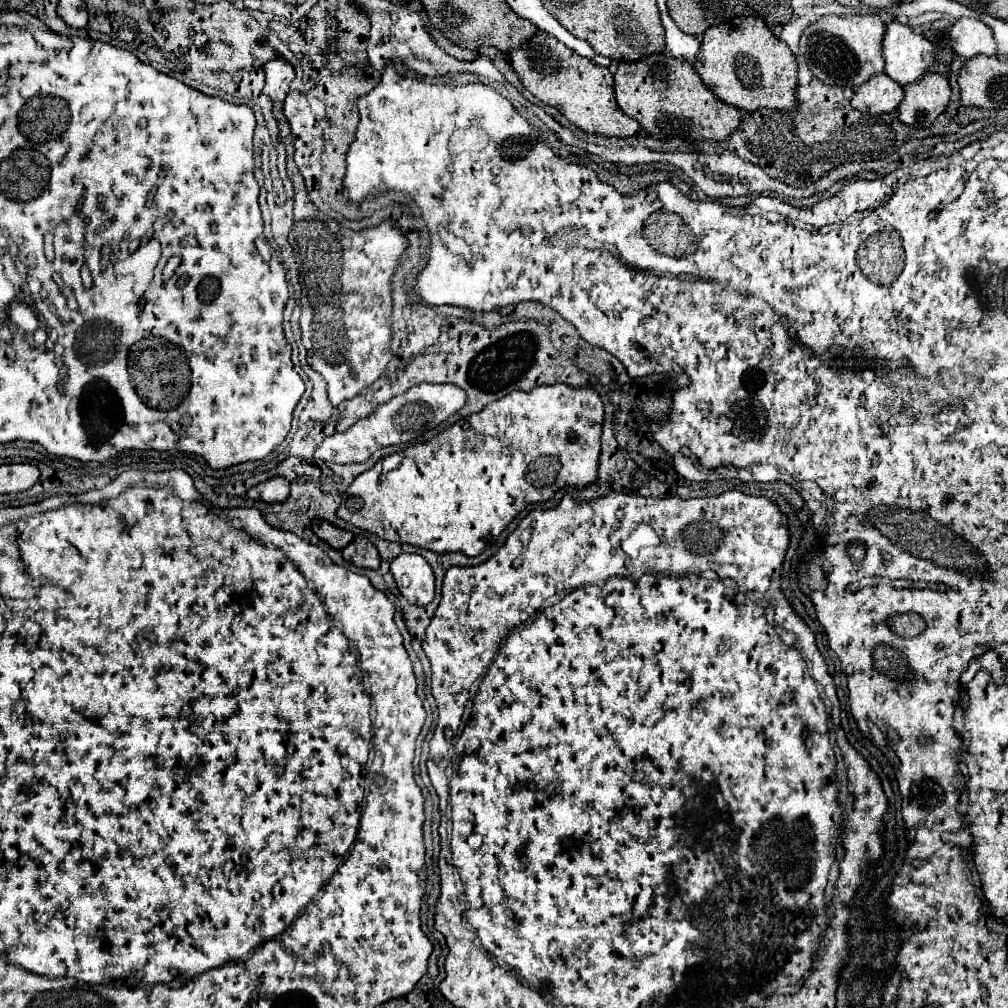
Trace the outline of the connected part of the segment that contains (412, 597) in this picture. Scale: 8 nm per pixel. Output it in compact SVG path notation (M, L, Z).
M401 554L391 562L391 574L397 582L399 592L417 606L433 602L435 578L433 570L421 554Z

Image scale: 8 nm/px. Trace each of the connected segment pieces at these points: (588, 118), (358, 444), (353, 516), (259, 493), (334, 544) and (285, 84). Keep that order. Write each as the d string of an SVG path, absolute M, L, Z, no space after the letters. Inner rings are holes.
M539 30L519 48L509 52L509 62L517 72L521 84L543 104L557 108L571 124L579 126L589 134L629 138L637 134L639 122L623 114L613 96L613 74L609 68L595 64L591 58L575 54L565 48L551 34Z
M417 384L411 390L395 396L387 404L377 406L377 410L371 416L353 424L347 432L327 436L323 444L315 450L315 460L335 462L335 464L365 462L379 448L413 442L425 430L437 428L449 416L459 412L465 404L467 404L467 394L463 392L463 388L455 384Z
M553 384L553 386L539 386L531 392L511 392L503 400L497 400L495 404L487 404L481 412L468 418L461 418L447 428L445 432L437 434L433 440L407 448L403 452L403 460L397 468L389 470L387 474L381 472L381 460L367 472L363 472L345 492L345 498L337 510L337 516L361 530L367 530L371 534L377 534L383 540L399 542L399 544L411 544L419 546L437 554L443 552L461 552L467 556L479 556L487 548L487 540L492 542L501 536L501 532L513 522L513 518L527 506L535 502L547 502L551 500L559 490L573 486L573 488L585 488L589 484L595 484L599 478L599 454L601 454L601 426L603 426L603 402L599 394L587 384L587 386L567 386L567 384Z
M271 478L267 482L261 482L257 486L253 486L249 492L247 492L249 498L253 500L263 500L263 502L269 502L269 504L275 504L275 502L285 502L287 496L289 496L289 484L285 478Z
M319 518L313 520L313 532L335 550L343 550L353 540L351 532L341 530L341 528L337 528L337 526L333 526L333 524L325 522L325 520L319 520Z
M271 60L263 66L265 72L265 88L263 94L267 94L273 100L273 112L275 112L275 120L279 124L287 124L285 116L283 116L283 98L289 92L289 86L295 78L295 70L289 62L285 60Z

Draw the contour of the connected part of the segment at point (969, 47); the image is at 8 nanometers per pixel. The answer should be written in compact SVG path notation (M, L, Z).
M959 18L953 22L951 30L951 46L963 58L973 58L977 54L995 56L995 40L991 36L991 28L987 28L979 18Z

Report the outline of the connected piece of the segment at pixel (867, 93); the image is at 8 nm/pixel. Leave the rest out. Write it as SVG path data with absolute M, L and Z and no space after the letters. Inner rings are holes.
M875 74L871 80L861 84L853 98L851 104L859 112L869 112L869 114L883 114L883 112L893 112L903 98L903 88L895 84L885 74Z

